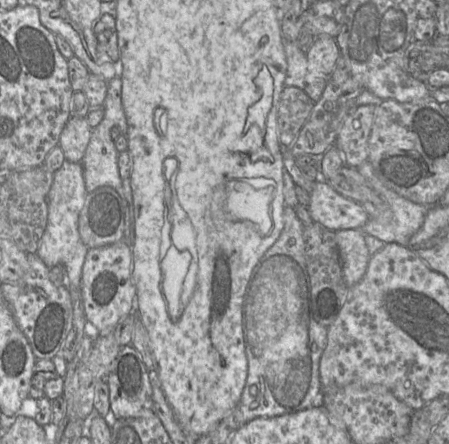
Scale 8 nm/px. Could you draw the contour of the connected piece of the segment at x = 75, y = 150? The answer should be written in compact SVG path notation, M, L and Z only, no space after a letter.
M71 116L63 128L59 146L67 161L81 163L90 142L92 128L84 117Z

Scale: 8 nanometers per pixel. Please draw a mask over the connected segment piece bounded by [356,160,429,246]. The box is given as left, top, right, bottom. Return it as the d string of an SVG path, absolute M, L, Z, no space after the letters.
M368 160L356 169L384 197L392 212L390 223L380 224L369 219L360 229L362 233L373 235L383 243L394 242L408 246L411 238L423 225L429 206L414 203L386 187Z

